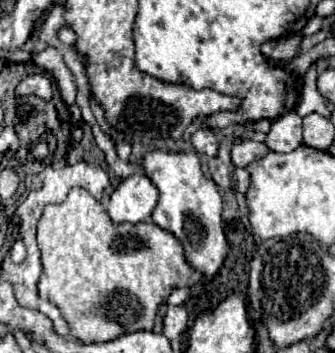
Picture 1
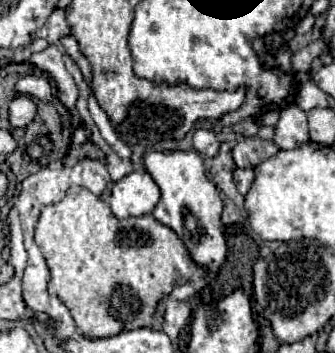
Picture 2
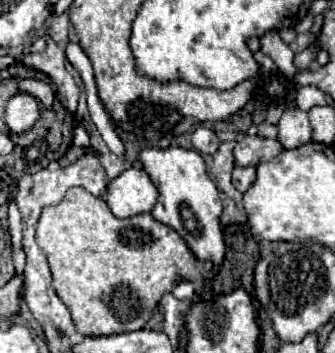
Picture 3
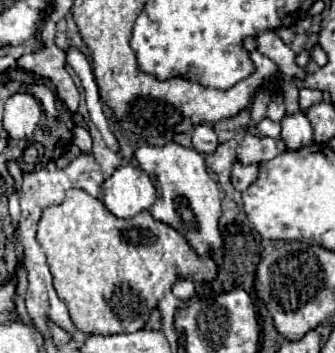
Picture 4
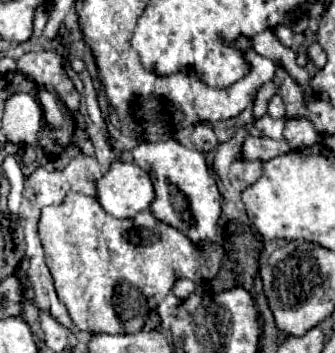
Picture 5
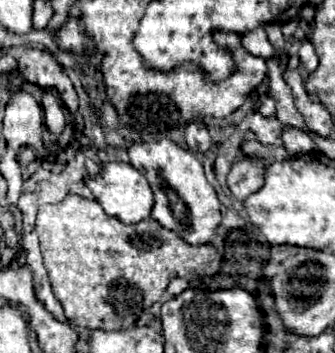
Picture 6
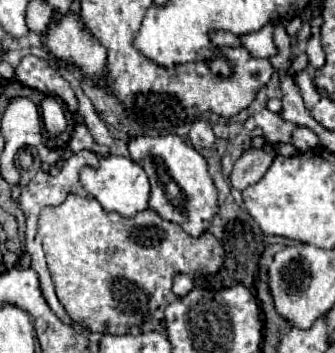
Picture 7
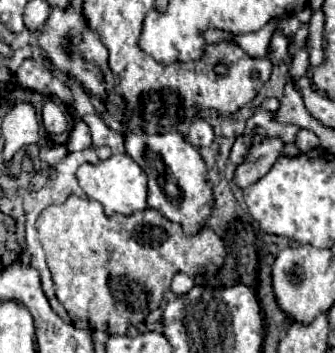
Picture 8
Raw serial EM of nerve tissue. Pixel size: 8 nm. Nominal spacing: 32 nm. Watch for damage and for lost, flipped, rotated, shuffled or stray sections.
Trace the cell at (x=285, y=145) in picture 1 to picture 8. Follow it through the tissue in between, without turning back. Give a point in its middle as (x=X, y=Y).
(x=306, y=141)

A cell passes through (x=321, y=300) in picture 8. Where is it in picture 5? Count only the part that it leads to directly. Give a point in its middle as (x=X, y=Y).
(x=299, y=302)

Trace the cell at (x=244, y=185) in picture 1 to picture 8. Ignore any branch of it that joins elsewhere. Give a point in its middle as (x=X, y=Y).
(x=259, y=159)

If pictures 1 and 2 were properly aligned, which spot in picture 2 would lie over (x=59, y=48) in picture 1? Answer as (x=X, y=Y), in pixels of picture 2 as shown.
(x=58, y=50)

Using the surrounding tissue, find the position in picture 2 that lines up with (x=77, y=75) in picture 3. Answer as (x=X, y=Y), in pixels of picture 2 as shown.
(x=77, y=75)

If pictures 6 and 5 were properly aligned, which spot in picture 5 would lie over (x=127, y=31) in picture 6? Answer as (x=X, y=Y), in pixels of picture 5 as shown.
(x=126, y=31)

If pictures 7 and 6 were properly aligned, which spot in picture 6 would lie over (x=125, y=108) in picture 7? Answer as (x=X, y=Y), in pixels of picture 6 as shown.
(x=122, y=109)

